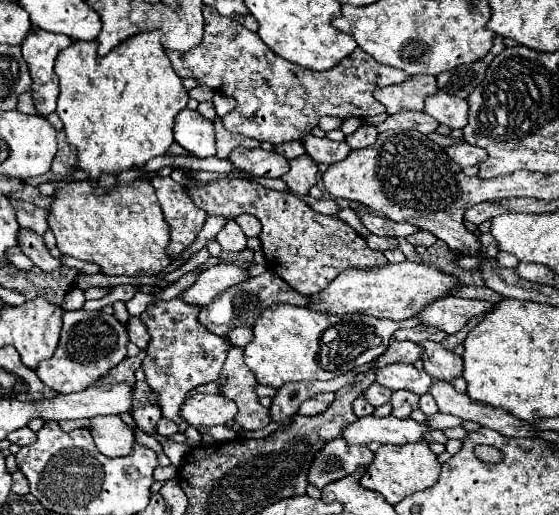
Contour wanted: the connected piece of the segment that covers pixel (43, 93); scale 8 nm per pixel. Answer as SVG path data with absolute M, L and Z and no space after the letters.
M31 29L21 43L23 59L29 65L29 73L33 79L33 101L39 115L49 115L55 111L57 95L59 95L59 79L55 77L53 63L65 47L73 41L61 33L49 33L41 29Z

